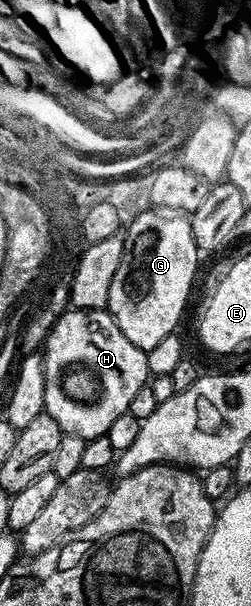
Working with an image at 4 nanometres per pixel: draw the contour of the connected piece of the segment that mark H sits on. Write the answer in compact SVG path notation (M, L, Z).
M67 310L49 331L43 345L45 361L45 411L59 422L66 436L94 440L108 433L109 428L127 415L131 400L147 384L145 353L141 352L115 326L105 310Z

